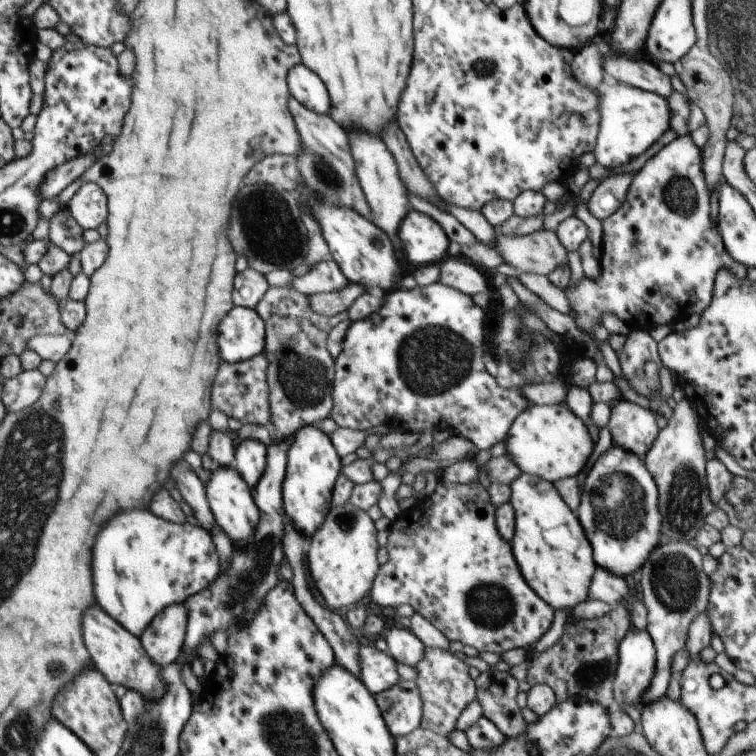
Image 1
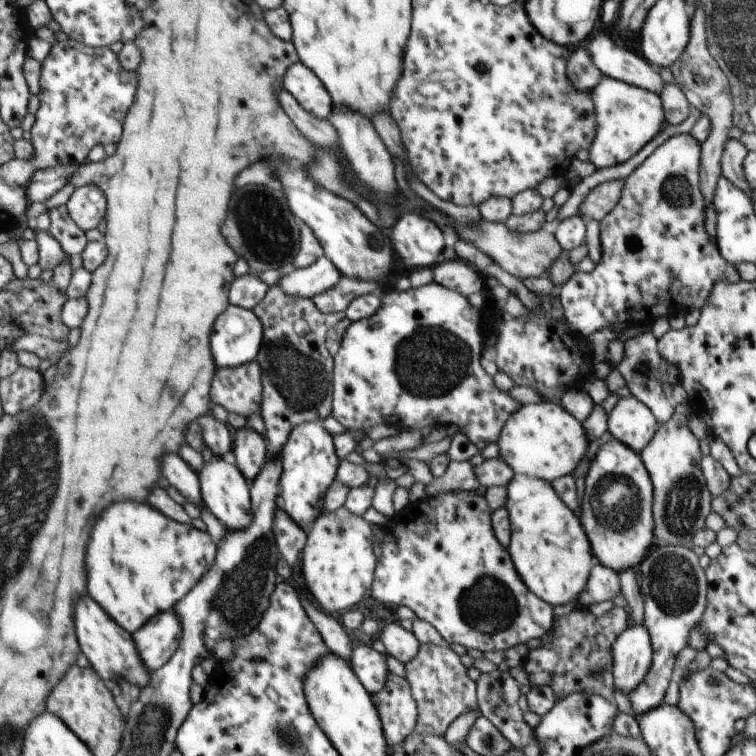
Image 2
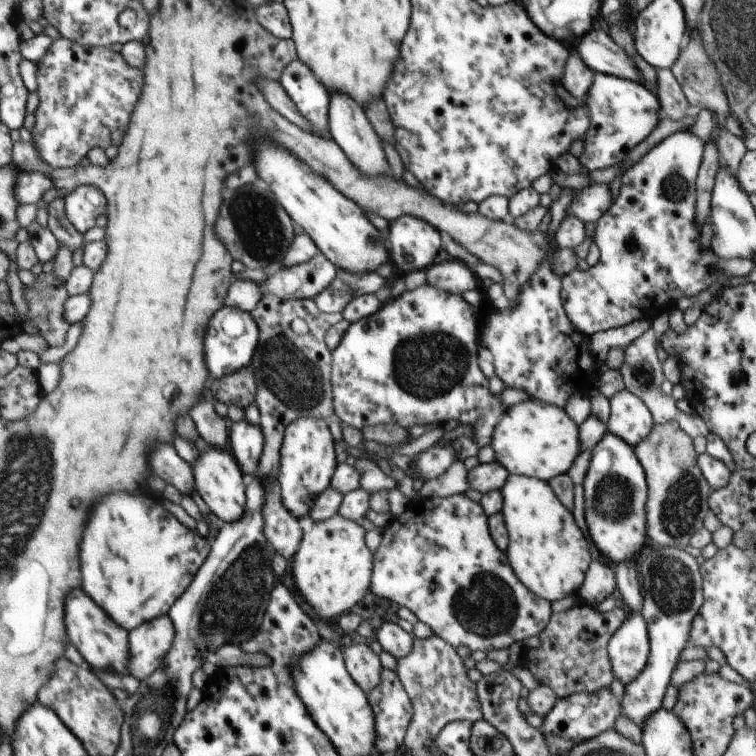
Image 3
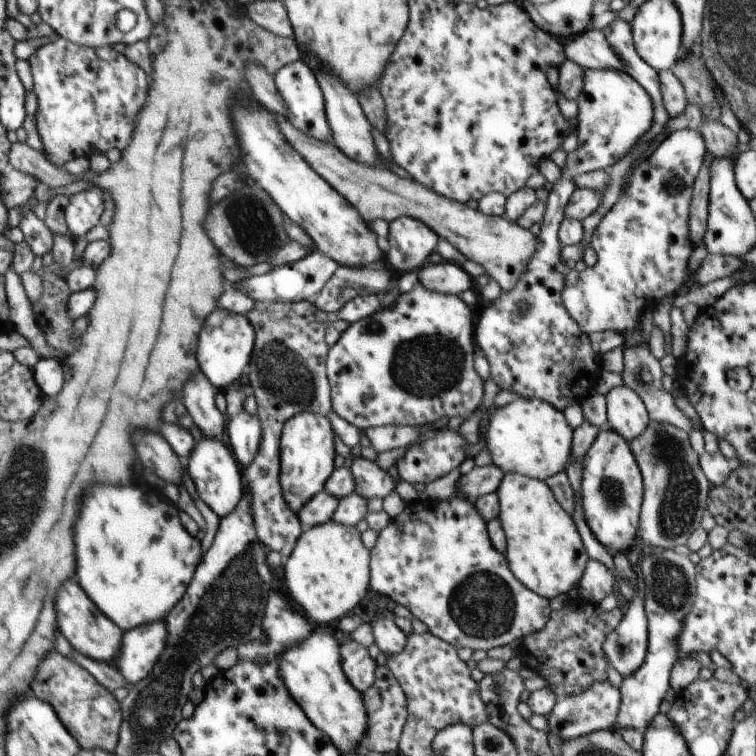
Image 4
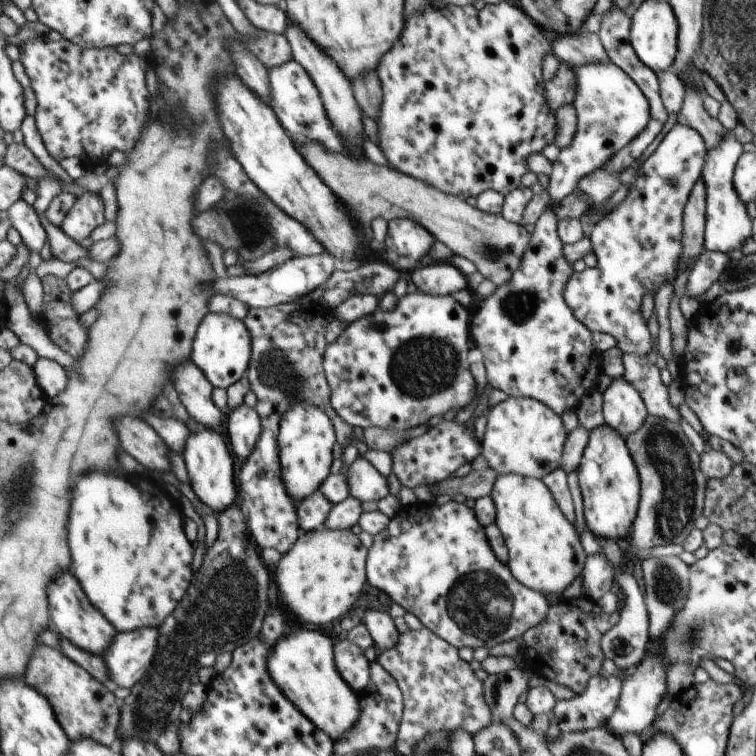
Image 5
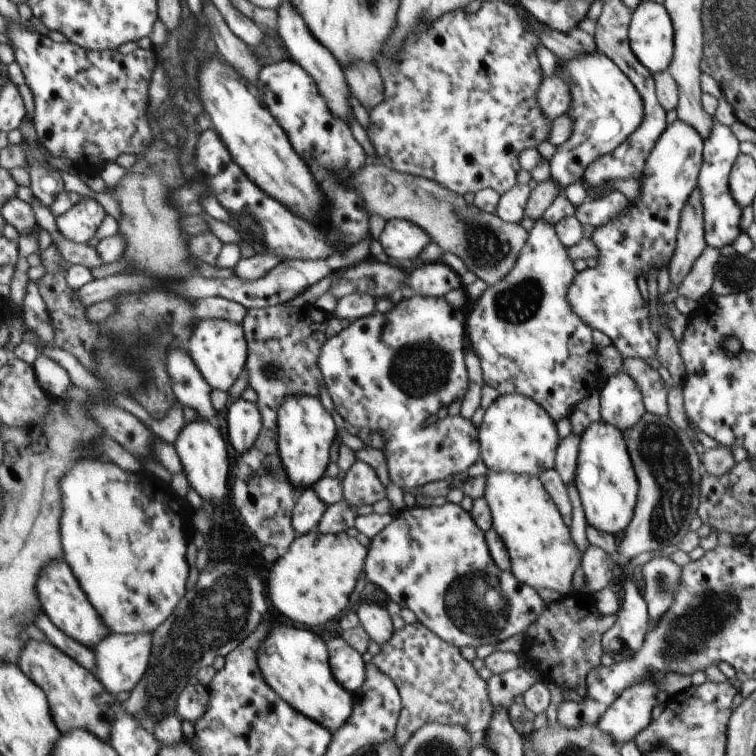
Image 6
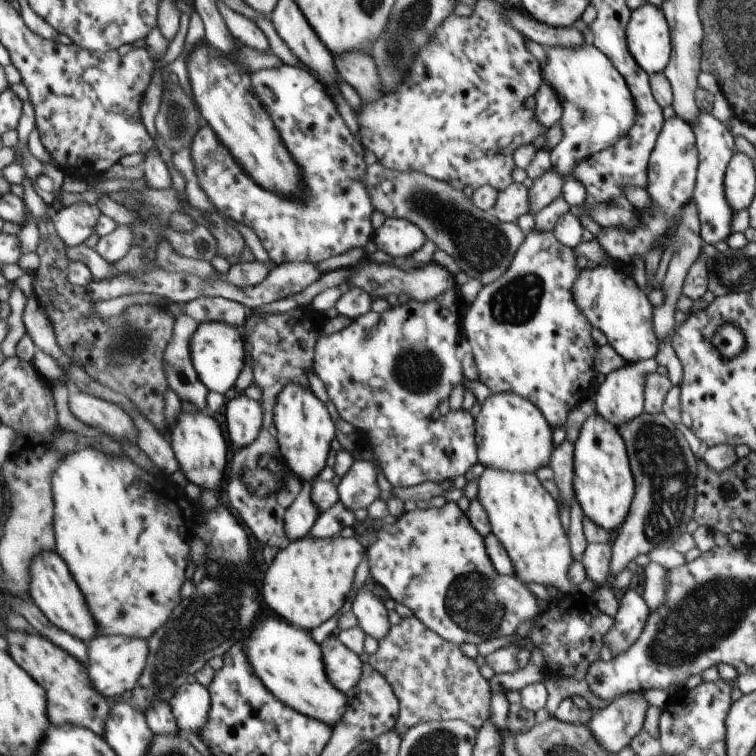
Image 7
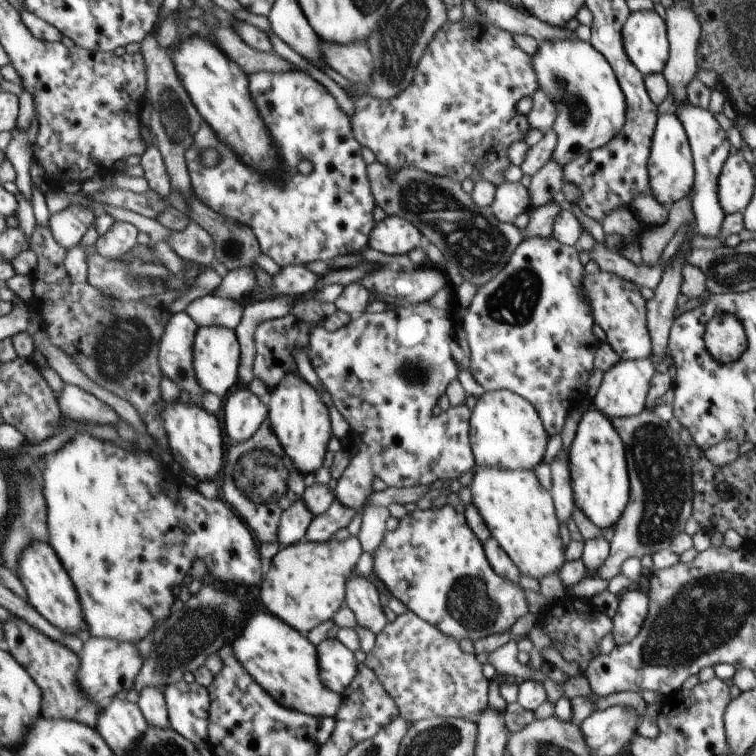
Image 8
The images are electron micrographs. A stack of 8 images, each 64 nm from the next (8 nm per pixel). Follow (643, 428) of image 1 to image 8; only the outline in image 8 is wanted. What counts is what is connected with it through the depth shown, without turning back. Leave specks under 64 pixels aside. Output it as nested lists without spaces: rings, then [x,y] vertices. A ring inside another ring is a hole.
[[[650,358],[638,360],[622,360],[614,364],[603,374],[602,383],[592,399],[592,407],[599,410],[606,418],[636,417],[646,409],[646,398],[649,394],[650,382],[656,373],[656,364]]]

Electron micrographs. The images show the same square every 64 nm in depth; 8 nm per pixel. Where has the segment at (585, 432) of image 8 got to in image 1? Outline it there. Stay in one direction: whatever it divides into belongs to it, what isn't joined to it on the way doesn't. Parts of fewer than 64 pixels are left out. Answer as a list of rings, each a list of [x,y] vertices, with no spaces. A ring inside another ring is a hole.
[[[613,444],[599,456],[581,487],[578,518],[588,531],[600,568],[616,576],[630,576],[649,560],[662,528],[658,493],[652,474],[637,454]]]

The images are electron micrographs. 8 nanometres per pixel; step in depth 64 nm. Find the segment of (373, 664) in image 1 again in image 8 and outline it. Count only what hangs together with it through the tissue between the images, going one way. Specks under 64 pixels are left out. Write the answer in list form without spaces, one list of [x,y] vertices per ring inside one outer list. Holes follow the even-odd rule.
[[[326,637],[318,644],[318,655],[322,682],[330,690],[338,694],[344,693],[353,684],[360,668],[354,654],[336,637]]]

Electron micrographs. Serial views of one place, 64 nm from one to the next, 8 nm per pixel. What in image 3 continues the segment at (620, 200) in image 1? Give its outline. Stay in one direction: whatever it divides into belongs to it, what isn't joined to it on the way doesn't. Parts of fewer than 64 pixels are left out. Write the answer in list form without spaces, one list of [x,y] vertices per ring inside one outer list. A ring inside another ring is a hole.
[[[591,184],[573,198],[569,205],[569,214],[582,218],[584,222],[596,222],[613,205],[610,184]]]

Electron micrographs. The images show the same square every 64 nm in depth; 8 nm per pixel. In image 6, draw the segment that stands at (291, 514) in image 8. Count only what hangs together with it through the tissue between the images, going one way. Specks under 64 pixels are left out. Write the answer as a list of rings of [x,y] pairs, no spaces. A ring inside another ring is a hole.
[[[306,488],[300,493],[300,500],[294,504],[292,510],[292,526],[297,535],[308,532],[318,533],[318,524],[326,510],[326,504],[318,498],[313,488]]]

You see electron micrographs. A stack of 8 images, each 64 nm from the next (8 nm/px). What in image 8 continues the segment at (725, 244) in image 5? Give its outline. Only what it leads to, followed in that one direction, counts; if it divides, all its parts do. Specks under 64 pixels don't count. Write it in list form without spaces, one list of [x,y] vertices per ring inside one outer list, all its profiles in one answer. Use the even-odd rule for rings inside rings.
[[[688,101],[684,104],[678,104],[678,110],[675,111],[675,114],[686,130],[690,150],[693,151],[692,158],[694,158],[696,164],[696,182],[690,194],[696,233],[703,237],[718,238],[722,232],[722,222],[726,218],[726,210],[722,210],[722,202],[718,198],[718,176],[725,168],[726,161],[729,160],[733,148],[728,136],[726,136],[726,129],[720,126],[720,123],[710,111],[696,108]]]

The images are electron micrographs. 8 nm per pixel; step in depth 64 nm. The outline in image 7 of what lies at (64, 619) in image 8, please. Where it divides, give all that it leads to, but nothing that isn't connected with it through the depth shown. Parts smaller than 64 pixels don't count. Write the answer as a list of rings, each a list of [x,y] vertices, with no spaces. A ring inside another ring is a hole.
[[[44,552],[44,554],[38,554],[34,558],[30,574],[32,574],[31,599],[46,612],[46,616],[52,622],[56,623],[62,630],[73,634],[76,638],[80,638],[88,644],[99,637],[98,620],[92,614],[88,598],[86,598],[86,594],[78,584],[73,571],[70,570],[66,559],[62,558],[60,553]]]

